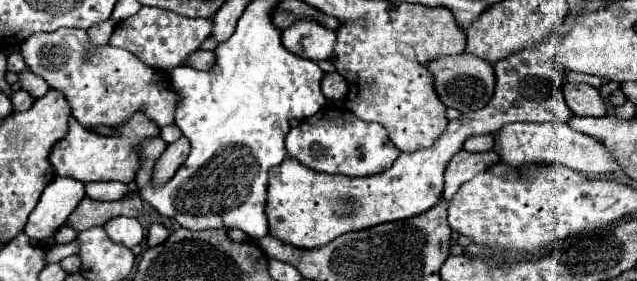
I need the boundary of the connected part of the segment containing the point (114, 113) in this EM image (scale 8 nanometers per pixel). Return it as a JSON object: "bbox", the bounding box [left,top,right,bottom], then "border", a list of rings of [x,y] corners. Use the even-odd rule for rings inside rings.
{"bbox":[21,29,177,129],"border":[[[85,29],[35,33],[21,45],[27,67],[69,101],[71,115],[85,129],[125,125],[133,113],[147,115],[159,129],[175,123],[177,93],[165,71],[151,69],[133,53],[113,45],[95,47]]]}

